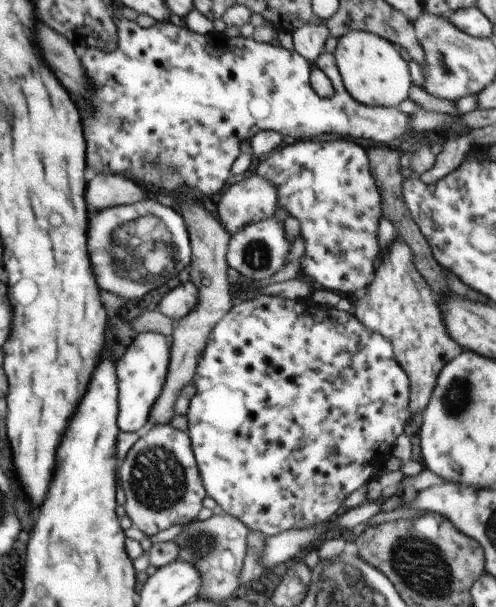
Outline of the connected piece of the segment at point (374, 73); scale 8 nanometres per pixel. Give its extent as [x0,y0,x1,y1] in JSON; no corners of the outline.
[333,30,412,107]

